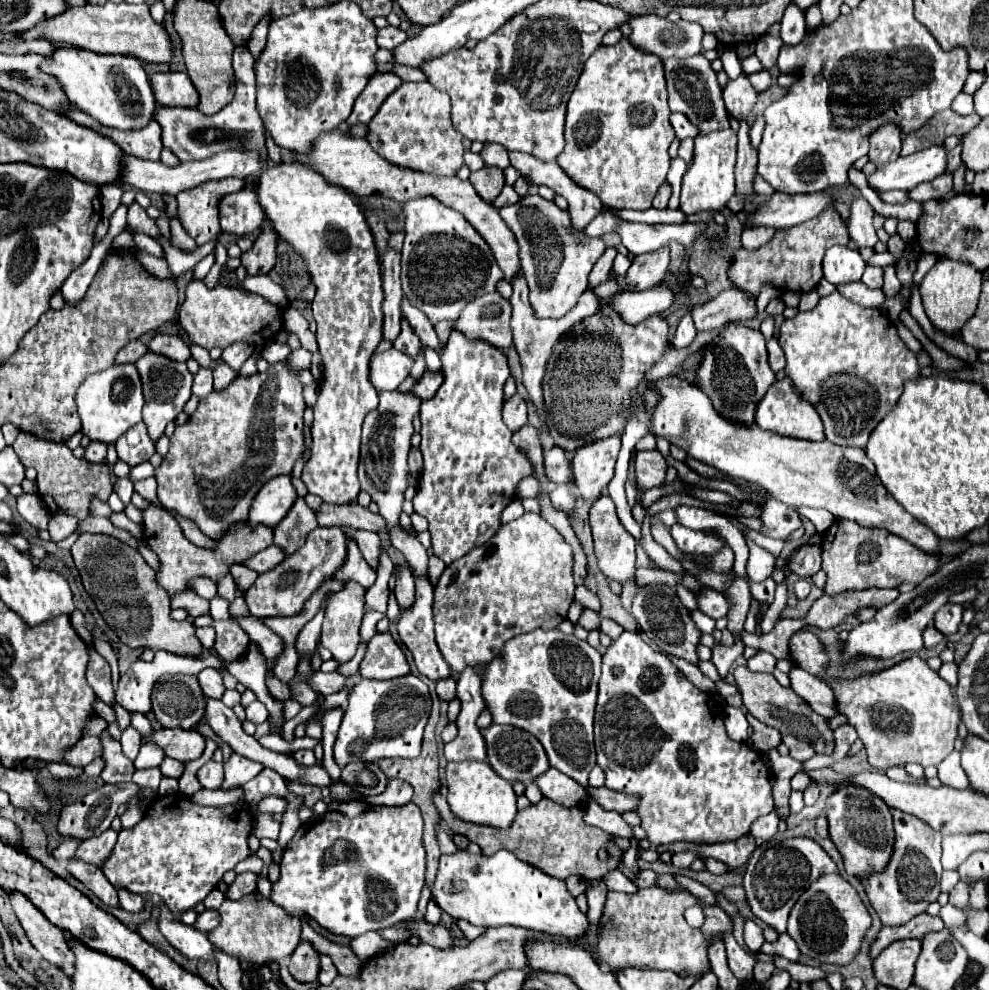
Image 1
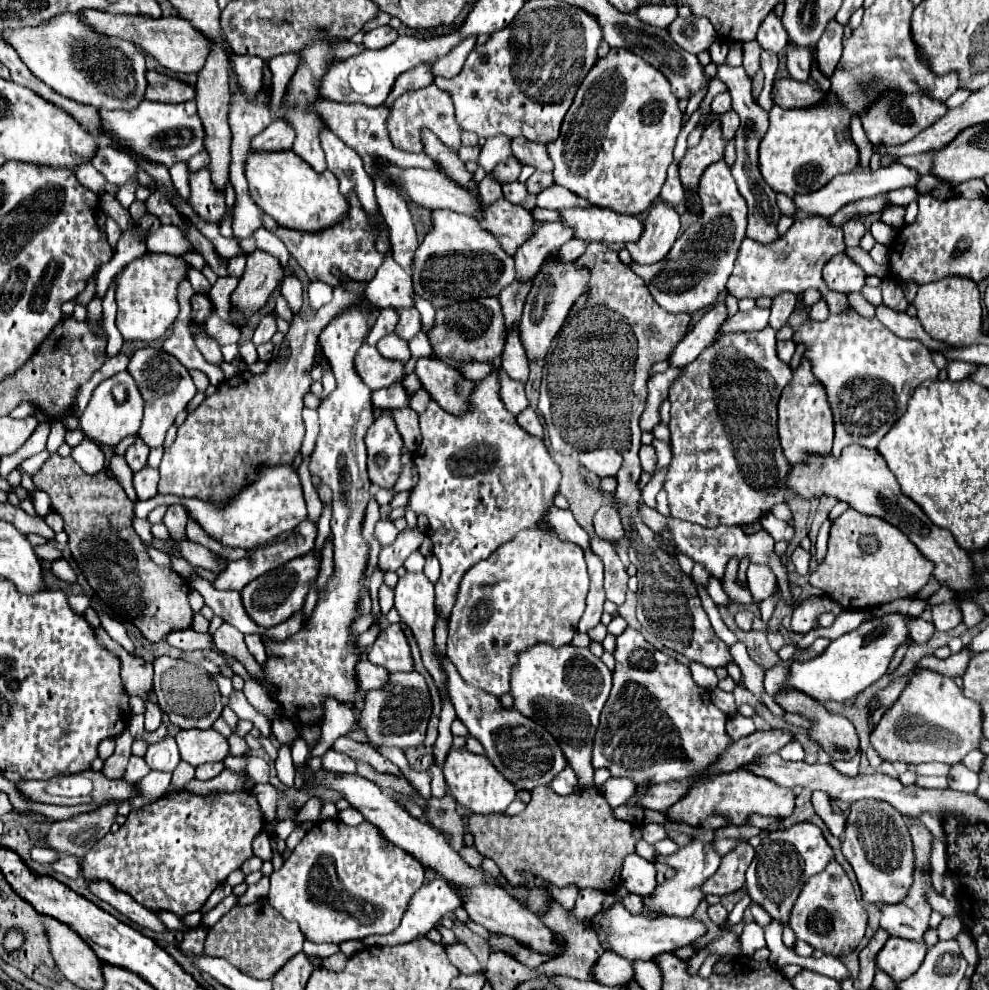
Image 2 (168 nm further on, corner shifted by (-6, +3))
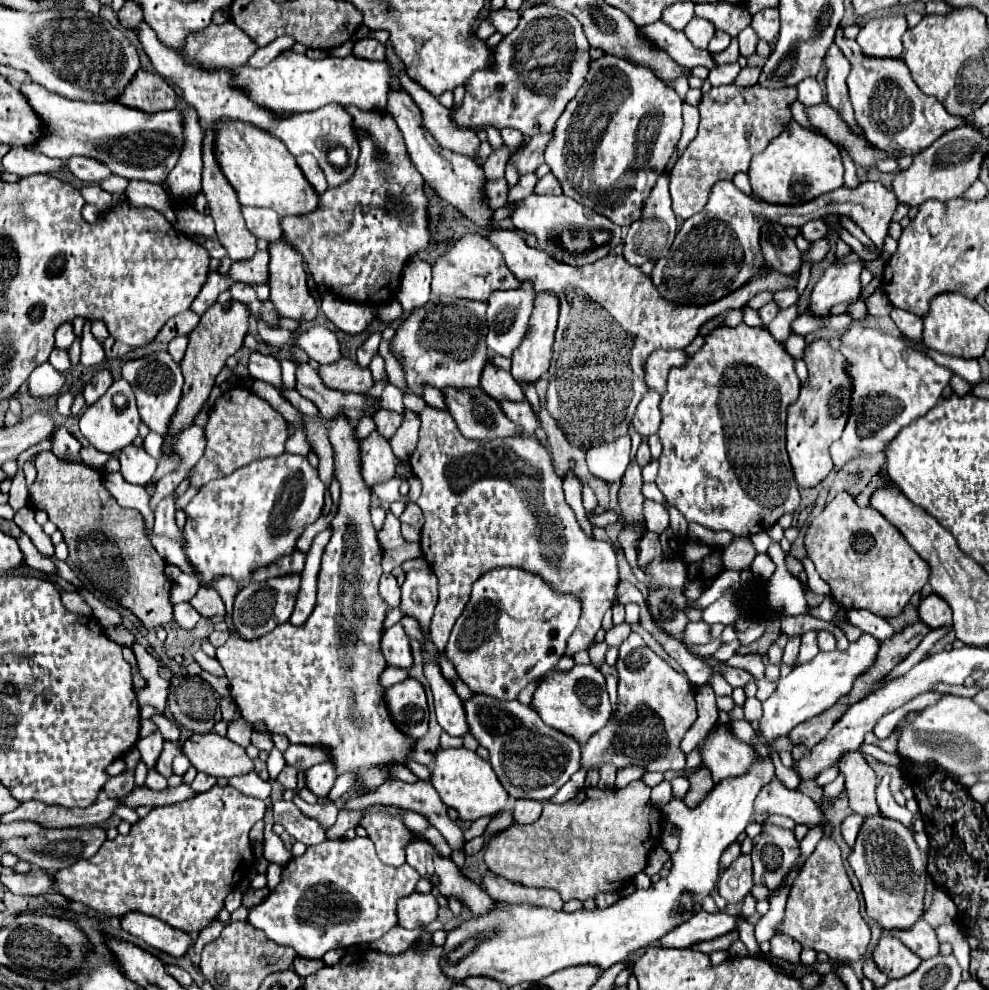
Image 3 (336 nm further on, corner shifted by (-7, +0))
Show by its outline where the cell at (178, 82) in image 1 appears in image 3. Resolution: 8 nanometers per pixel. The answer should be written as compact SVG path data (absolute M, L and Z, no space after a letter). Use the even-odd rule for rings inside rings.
M138 70L134 74L134 82L126 86L122 98L116 98L124 106L146 110L148 114L156 114L158 110L172 110L178 104L178 96L174 88L158 74L150 74L146 70Z

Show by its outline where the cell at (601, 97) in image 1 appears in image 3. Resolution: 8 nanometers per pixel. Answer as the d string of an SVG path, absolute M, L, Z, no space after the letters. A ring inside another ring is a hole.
M600 56L590 62L586 82L558 118L554 138L546 148L546 164L560 180L566 196L576 198L598 214L606 214L606 218L618 226L630 226L638 220L644 200L650 196L656 180L666 170L680 140L680 130L682 100L674 88L664 86L664 82L644 66L632 66L614 56Z

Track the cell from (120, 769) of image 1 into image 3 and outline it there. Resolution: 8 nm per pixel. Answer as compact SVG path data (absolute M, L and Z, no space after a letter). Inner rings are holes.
M148 770L148 776L146 776L146 786L150 788L150 790L166 790L168 788L168 782L166 782L166 778L162 776L162 774L158 774L156 770Z

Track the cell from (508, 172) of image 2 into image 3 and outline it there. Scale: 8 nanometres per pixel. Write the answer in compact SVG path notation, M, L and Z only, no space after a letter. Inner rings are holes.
M552 132L538 134L538 138L532 138L524 150L520 150L518 154L512 156L512 162L518 166L520 174L534 172L544 162L544 150L546 150L546 144L550 142L550 138L552 138Z

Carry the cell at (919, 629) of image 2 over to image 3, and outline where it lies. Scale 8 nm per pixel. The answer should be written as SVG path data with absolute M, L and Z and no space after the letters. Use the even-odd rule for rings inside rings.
M756 680L756 698L760 700L760 702L764 702L766 698L770 698L772 696L772 692L776 690L776 684L772 684L772 682L768 682L768 680Z

